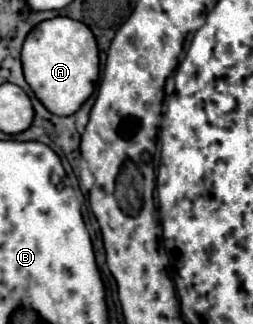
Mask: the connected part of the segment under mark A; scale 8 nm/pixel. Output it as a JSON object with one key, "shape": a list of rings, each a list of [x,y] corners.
{"shape":[[[72,18],[40,22],[24,40],[22,68],[36,98],[56,116],[74,114],[94,92],[100,78],[98,46],[90,28]]]}

